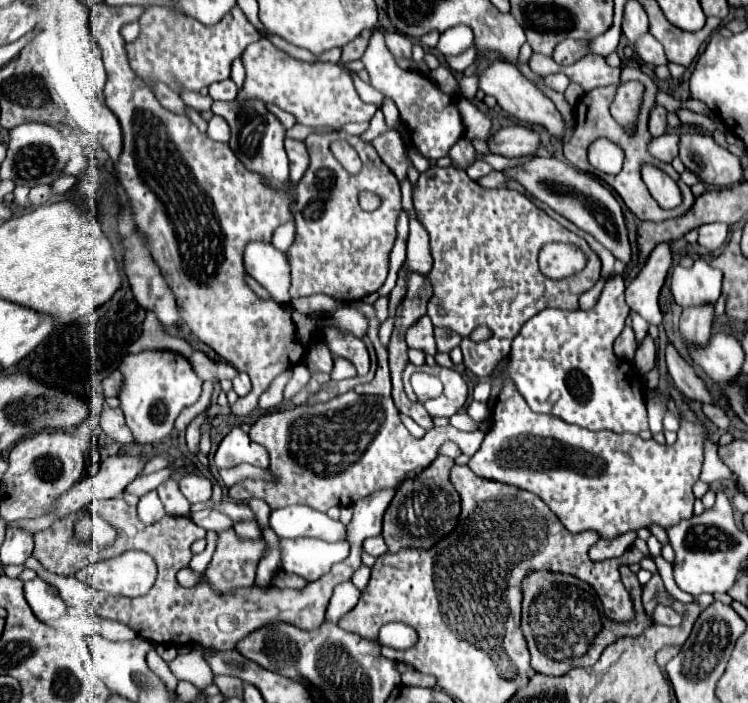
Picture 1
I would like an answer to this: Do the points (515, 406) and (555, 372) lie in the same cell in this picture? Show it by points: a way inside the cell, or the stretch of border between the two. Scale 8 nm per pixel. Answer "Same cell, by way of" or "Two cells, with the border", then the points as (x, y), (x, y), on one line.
Two cells, with the border (496, 398), (503, 389), (504, 383), (508, 382), (515, 386), (532, 411), (551, 414), (551, 416), (560, 417), (567, 424), (578, 425)

